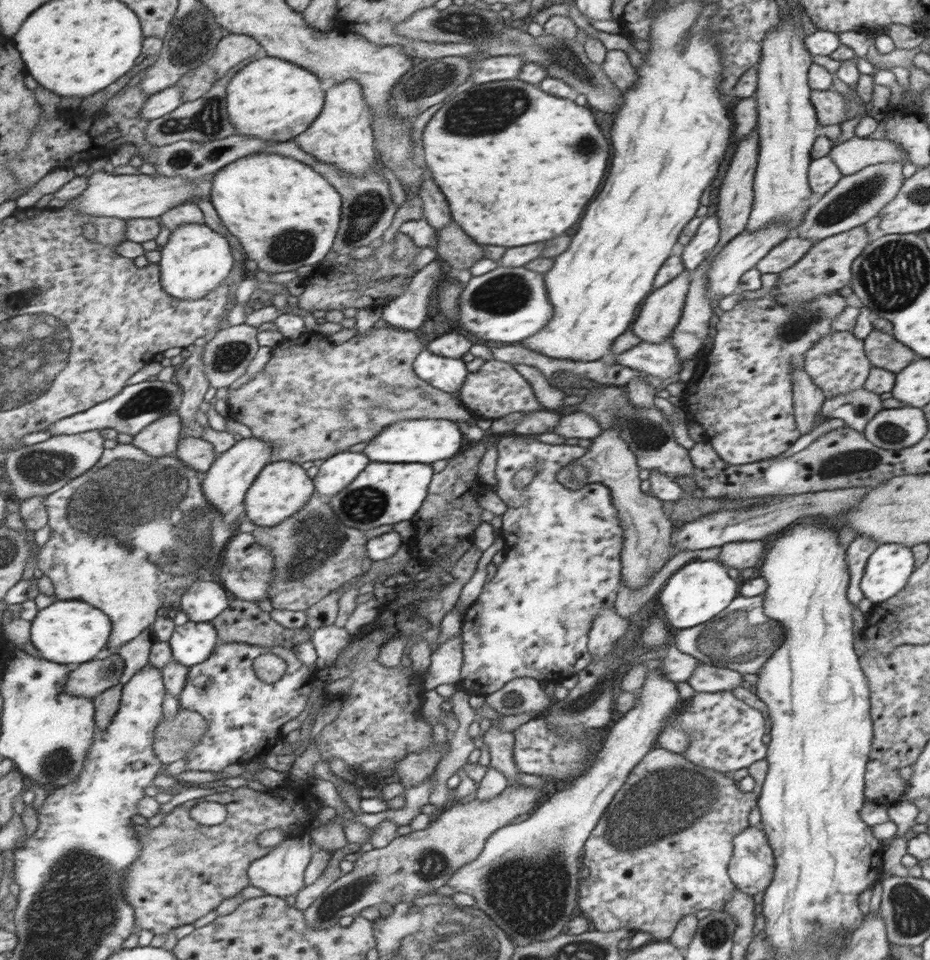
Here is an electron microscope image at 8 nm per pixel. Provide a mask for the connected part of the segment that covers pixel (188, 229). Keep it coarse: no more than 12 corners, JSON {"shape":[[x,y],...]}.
{"shape":[[182,224],[162,246],[169,295],[203,299],[229,279],[230,242]]}

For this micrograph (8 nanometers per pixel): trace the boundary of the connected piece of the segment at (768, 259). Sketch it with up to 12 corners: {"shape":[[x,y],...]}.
{"shape":[[792,234],[761,260],[755,270],[773,274],[793,266],[813,246],[813,239]]}

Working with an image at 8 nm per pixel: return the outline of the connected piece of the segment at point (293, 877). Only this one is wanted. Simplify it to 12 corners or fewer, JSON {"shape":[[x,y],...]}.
{"shape":[[287,837],[252,862],[248,885],[283,898],[304,890],[315,850]]}

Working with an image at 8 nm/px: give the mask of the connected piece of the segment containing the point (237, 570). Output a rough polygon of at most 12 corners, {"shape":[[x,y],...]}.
{"shape":[[254,534],[230,540],[219,569],[236,599],[268,598],[276,560]]}

